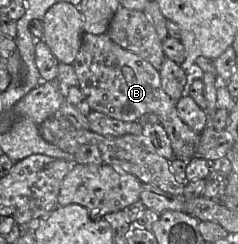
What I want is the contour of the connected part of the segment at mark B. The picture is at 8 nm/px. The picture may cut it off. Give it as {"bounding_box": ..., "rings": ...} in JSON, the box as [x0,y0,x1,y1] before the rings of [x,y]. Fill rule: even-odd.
{"bounding_box":[72,33,200,162],"rings":[[[85,33],[72,65],[91,110],[125,122],[137,121],[147,113],[156,114],[170,139],[175,158],[188,162],[197,157],[200,134],[181,120],[175,105],[176,101],[162,88],[159,70],[148,61],[119,46],[107,33],[99,35]]]}

